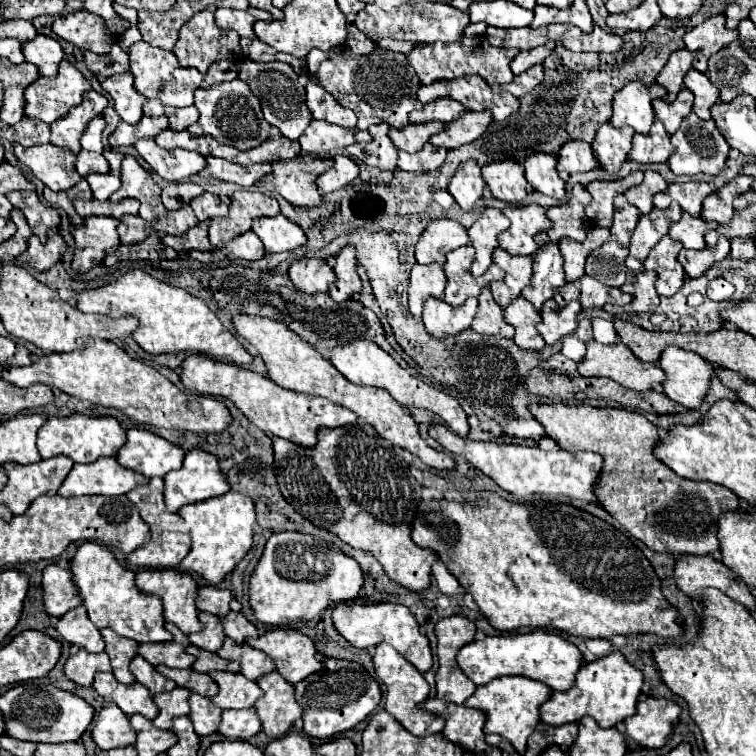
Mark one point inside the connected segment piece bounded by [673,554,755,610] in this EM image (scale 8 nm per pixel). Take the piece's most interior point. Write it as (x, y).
(691, 572)

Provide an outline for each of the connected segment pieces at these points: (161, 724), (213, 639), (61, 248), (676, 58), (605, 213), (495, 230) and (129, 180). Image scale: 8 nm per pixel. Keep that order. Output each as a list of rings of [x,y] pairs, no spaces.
[[[175,688],[171,692],[161,692],[161,694],[155,694],[155,702],[159,706],[159,716],[153,720],[153,724],[157,728],[163,728],[163,730],[171,730],[173,726],[173,718],[177,716],[187,716],[189,714],[189,690],[187,688]]]
[[[199,612],[199,620],[205,624],[205,628],[197,634],[189,634],[191,644],[195,644],[197,648],[203,648],[203,650],[215,650],[217,652],[225,640],[221,620],[209,612]]]
[[[49,230],[49,236],[45,242],[41,242],[39,238],[31,236],[29,242],[27,242],[27,262],[33,270],[37,272],[45,272],[47,268],[51,268],[53,264],[57,264],[63,256],[63,252],[67,250],[63,238],[59,232],[53,232]]]
[[[687,48],[683,50],[675,50],[665,68],[659,72],[657,76],[657,82],[661,86],[665,86],[667,90],[667,100],[673,102],[673,98],[679,94],[679,90],[683,88],[683,76],[687,74],[687,70],[691,68],[691,62],[693,62],[693,52],[689,52]]]
[[[631,172],[621,180],[595,180],[587,184],[587,190],[591,192],[593,200],[587,206],[585,214],[591,220],[591,224],[609,228],[613,222],[613,198],[617,194],[623,194],[629,186],[639,184],[641,178],[643,178],[643,172]]]
[[[485,208],[469,228],[469,240],[475,246],[475,262],[471,266],[471,272],[475,276],[481,276],[489,264],[491,264],[491,254],[493,248],[497,246],[497,234],[509,228],[509,220],[503,216],[501,210],[495,208]]]
[[[133,156],[123,158],[121,188],[109,196],[111,202],[119,202],[123,198],[137,198],[141,202],[139,216],[147,222],[167,212],[167,208],[161,202],[161,188],[155,184],[151,174]]]

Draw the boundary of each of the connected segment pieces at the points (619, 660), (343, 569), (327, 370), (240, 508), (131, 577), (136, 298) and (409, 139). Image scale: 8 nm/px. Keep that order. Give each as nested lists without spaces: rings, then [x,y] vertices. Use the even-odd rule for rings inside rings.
[[[611,652],[595,662],[583,664],[575,674],[573,688],[567,692],[553,692],[553,696],[541,706],[541,720],[551,726],[561,726],[567,722],[579,722],[583,716],[593,716],[603,728],[611,728],[635,714],[641,686],[643,674],[631,666],[621,652]]]
[[[277,532],[267,540],[265,552],[251,576],[249,602],[259,622],[271,626],[289,626],[291,622],[313,620],[315,616],[321,616],[333,602],[337,604],[337,602],[357,600],[361,588],[363,588],[363,570],[359,562],[347,556],[339,546],[303,532]]]
[[[237,314],[237,316],[233,316],[233,326],[239,336],[243,336],[249,344],[253,344],[257,348],[259,356],[263,358],[263,362],[267,366],[269,378],[273,382],[277,382],[279,386],[283,386],[287,390],[311,394],[311,396],[323,396],[339,406],[345,406],[351,412],[355,412],[359,418],[369,422],[393,446],[401,446],[401,448],[409,450],[411,454],[419,456],[427,466],[441,470],[441,472],[453,468],[453,460],[447,454],[437,452],[435,448],[427,446],[427,442],[419,436],[417,424],[411,418],[411,414],[401,404],[397,404],[387,394],[387,390],[373,388],[373,386],[357,386],[357,384],[345,380],[343,374],[337,372],[337,368],[329,360],[325,360],[313,346],[309,346],[303,338],[299,338],[285,324],[269,320],[269,318],[261,318],[261,316]]]
[[[227,492],[223,496],[197,502],[197,506],[183,506],[179,514],[193,524],[191,532],[191,552],[179,564],[181,570],[199,574],[209,584],[219,584],[227,574],[231,574],[237,564],[247,556],[253,546],[253,526],[255,526],[255,504],[247,494]]]
[[[85,542],[83,546],[79,546],[75,558],[71,560],[71,572],[79,594],[83,596],[83,604],[89,612],[89,618],[97,628],[111,628],[119,636],[131,638],[139,644],[171,640],[171,634],[165,630],[161,598],[137,590],[135,572],[119,564],[109,548],[97,542]]]
[[[129,270],[127,274],[109,282],[103,288],[81,290],[69,302],[85,314],[105,314],[111,318],[121,318],[121,316],[137,318],[139,326],[131,334],[131,338],[147,354],[195,352],[195,354],[205,354],[213,360],[223,360],[239,366],[253,360],[249,352],[237,342],[237,338],[225,330],[219,318],[199,298],[191,296],[181,288],[155,280],[143,270]]]
[[[425,122],[425,124],[407,124],[405,128],[391,128],[389,130],[389,138],[393,140],[393,144],[399,148],[399,150],[405,150],[405,152],[417,152],[421,150],[421,146],[425,142],[429,142],[429,138],[437,132],[443,130],[443,122]]]

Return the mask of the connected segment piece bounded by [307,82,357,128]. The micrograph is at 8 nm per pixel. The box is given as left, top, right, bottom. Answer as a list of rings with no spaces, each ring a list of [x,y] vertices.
[[[307,82],[307,106],[313,112],[315,120],[327,120],[329,124],[343,128],[355,128],[357,124],[353,110],[337,106],[337,102],[333,102],[333,98],[329,98],[329,94],[325,94],[321,86],[317,86],[317,82]]]

